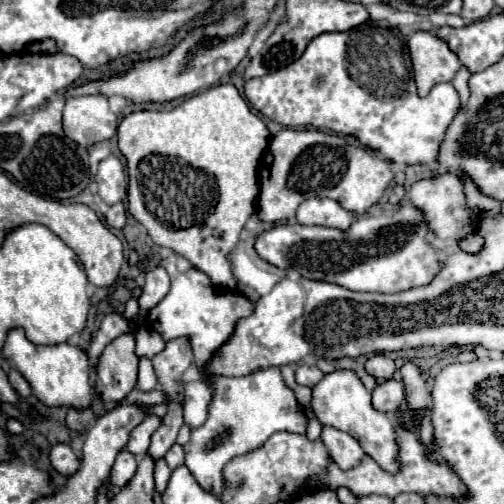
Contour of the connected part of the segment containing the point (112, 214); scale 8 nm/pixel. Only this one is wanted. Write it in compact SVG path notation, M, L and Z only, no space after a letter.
M116 203L106 213L106 223L114 229L122 229L126 225L126 209L122 203Z

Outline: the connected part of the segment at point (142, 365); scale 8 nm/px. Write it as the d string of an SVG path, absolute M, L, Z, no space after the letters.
M140 357L140 363L138 363L138 389L140 391L154 391L156 389L156 373L154 373L154 367L150 363L150 359L146 357Z

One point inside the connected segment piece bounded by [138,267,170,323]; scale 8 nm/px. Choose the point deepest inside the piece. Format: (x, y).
(157, 284)

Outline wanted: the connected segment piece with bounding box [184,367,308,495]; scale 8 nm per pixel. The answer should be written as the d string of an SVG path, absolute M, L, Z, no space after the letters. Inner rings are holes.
M264 367L244 377L208 375L206 383L212 387L212 403L208 405L208 421L202 427L192 431L190 441L184 445L184 453L186 453L186 467L196 477L196 481L212 495L220 495L224 489L222 467L232 457L258 449L270 435L278 431L306 433L308 419L300 411L294 391L286 387L278 367ZM224 431L230 431L228 439L224 439L216 449L206 451L206 443Z

